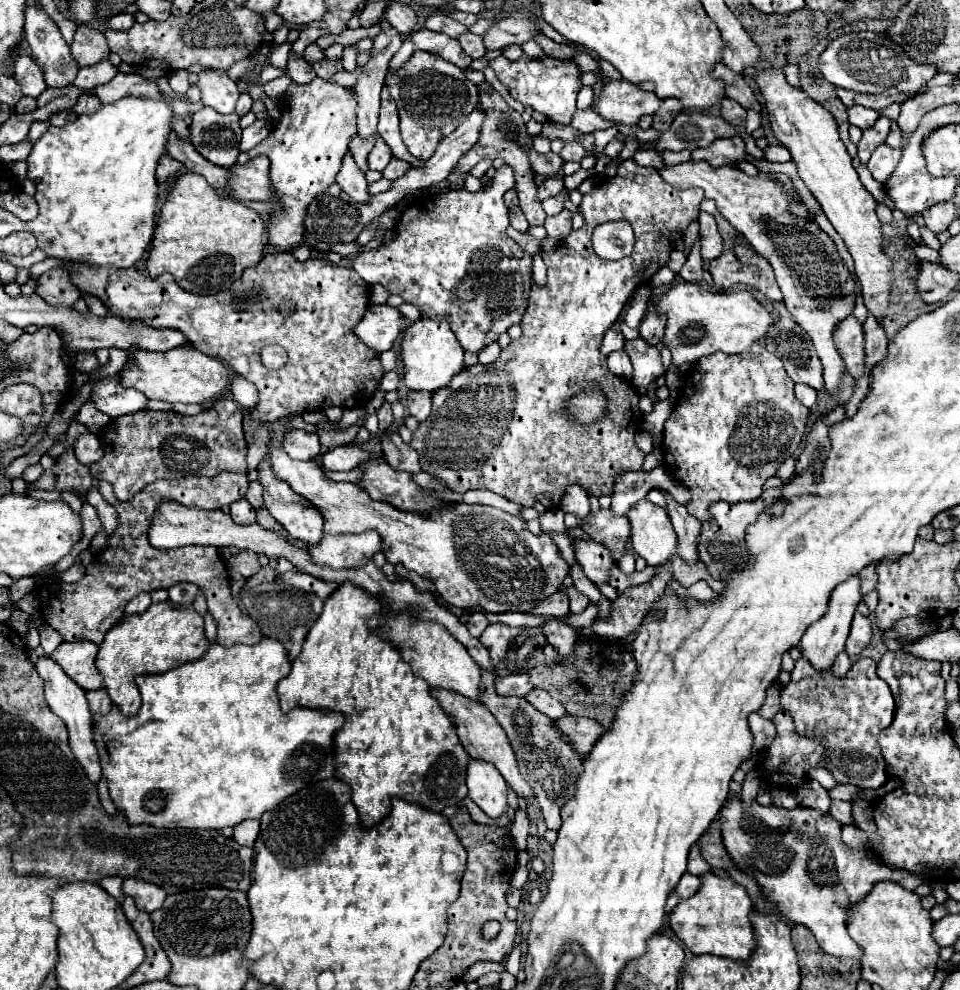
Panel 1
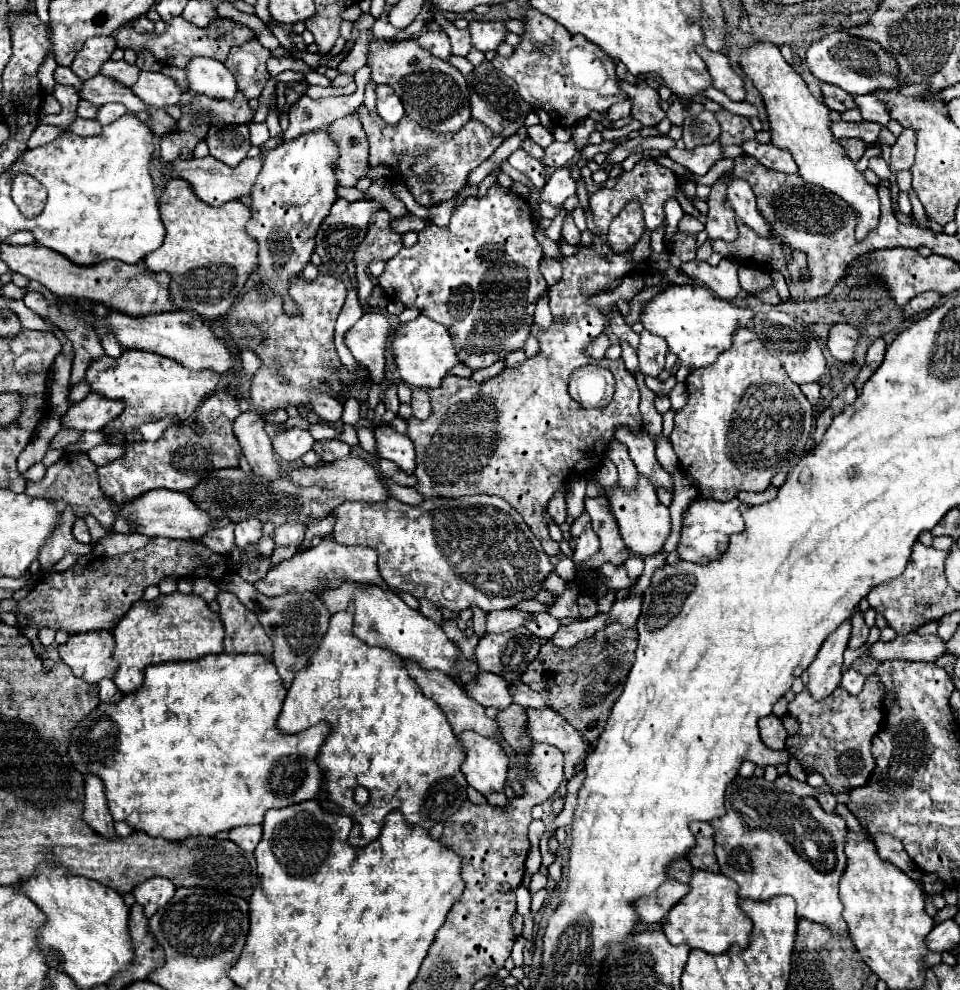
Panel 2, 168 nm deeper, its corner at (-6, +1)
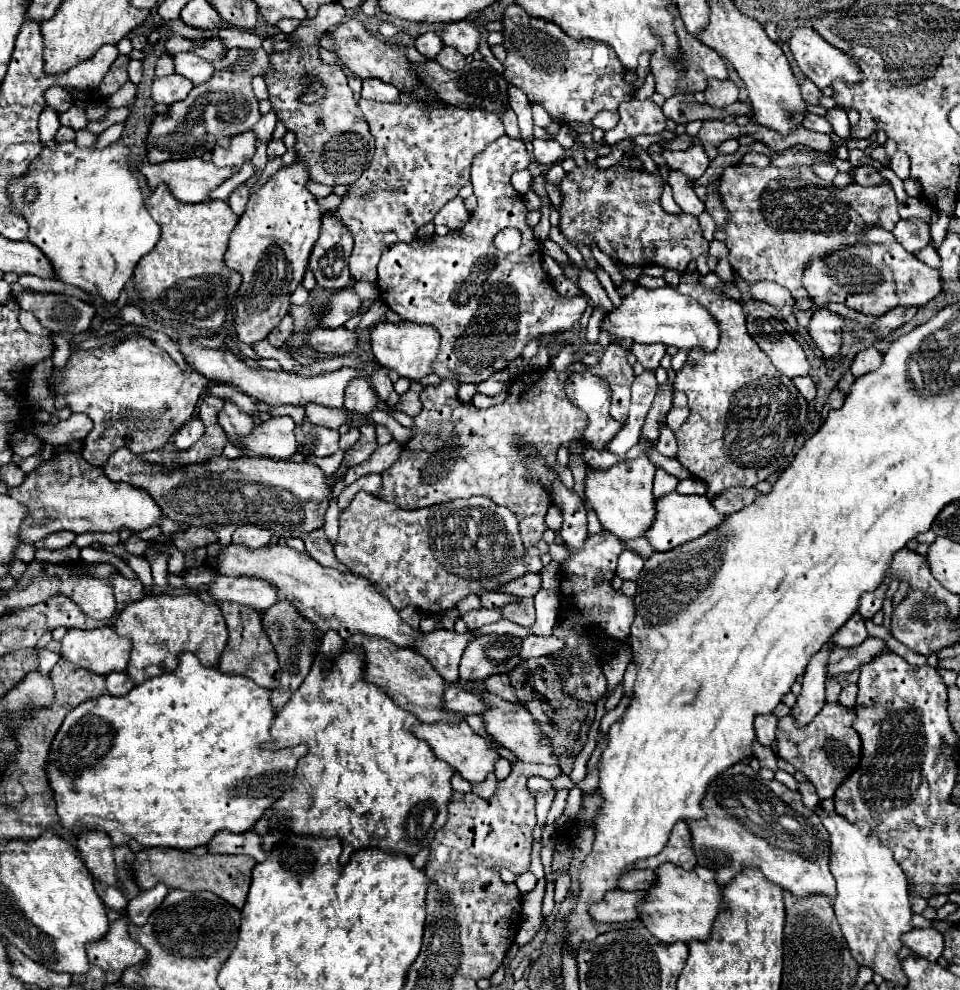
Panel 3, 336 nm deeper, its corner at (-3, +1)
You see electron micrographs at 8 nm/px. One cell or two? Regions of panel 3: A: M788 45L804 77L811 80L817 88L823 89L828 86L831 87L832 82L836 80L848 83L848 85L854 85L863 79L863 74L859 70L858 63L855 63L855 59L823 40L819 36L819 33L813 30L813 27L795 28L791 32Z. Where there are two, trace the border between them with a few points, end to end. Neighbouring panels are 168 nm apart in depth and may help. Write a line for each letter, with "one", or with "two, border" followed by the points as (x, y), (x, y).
A: one

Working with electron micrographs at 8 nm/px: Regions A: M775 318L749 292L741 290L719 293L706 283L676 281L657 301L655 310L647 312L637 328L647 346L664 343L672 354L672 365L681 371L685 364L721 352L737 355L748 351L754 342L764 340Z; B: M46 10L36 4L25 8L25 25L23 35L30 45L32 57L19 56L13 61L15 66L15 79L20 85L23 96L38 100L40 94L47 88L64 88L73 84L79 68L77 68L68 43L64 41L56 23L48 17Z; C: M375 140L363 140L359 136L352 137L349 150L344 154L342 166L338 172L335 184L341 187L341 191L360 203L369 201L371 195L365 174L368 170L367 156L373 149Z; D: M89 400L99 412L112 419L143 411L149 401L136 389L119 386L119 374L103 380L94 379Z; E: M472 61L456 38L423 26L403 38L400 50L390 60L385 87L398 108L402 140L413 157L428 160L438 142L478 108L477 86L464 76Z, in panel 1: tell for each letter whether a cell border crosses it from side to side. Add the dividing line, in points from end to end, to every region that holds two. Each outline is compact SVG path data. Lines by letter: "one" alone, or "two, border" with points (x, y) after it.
A: two, border (654, 310), (664, 317), (662, 341)
B: two, border (32, 56), (42, 70), (43, 80), (47, 87)
C: two, border (350, 150), (356, 164), (365, 173)
D: one
E: two, border (389, 70), (398, 68), (416, 50), (420, 49), (437, 54), (463, 70)

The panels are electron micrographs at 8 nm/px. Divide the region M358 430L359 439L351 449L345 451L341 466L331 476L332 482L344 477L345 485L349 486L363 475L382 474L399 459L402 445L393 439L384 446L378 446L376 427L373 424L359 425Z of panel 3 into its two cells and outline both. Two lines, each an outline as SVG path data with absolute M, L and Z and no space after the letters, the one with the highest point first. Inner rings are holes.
M366 423L359 425L358 430L359 439L357 439L357 443L351 449L345 451L341 466L331 476L332 482L337 482L340 478L345 477L349 467L369 460L371 454L377 450L376 427L371 423Z
M394 439L388 444L384 444L384 446L378 446L377 450L371 454L369 460L347 469L344 477L345 485L349 486L361 476L369 473L382 474L384 470L388 470L399 459L401 451L402 445Z

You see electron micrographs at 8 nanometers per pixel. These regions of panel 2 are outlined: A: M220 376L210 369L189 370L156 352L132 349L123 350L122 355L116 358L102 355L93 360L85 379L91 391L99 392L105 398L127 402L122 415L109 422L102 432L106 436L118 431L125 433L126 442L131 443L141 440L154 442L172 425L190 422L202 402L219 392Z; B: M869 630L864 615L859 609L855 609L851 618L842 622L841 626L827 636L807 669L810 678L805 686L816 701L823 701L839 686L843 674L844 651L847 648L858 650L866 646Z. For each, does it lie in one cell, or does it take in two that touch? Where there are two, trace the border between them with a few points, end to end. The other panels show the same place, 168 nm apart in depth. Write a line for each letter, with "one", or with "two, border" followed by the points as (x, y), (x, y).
A: two, border (181, 422), (172, 414), (166, 414), (158, 420), (146, 421), (136, 429), (141, 439)
B: two, border (851, 618), (850, 635), (847, 642), (848, 647)

